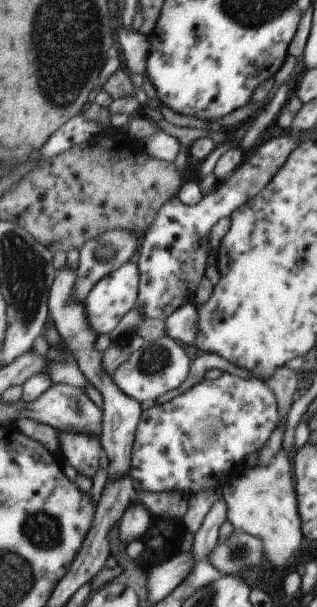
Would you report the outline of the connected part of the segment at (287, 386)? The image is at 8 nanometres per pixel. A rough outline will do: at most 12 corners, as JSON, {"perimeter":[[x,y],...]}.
{"perimeter":[[276,370],[262,380],[273,392],[279,406],[278,422],[286,415],[297,396],[300,385],[297,371]]}

